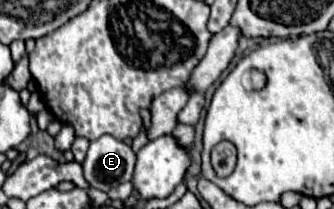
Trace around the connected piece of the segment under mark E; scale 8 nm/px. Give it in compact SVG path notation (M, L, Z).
M103 135L91 141L87 157L83 161L85 179L91 183L91 187L101 191L109 191L119 183L131 181L133 167L133 149L111 135Z

